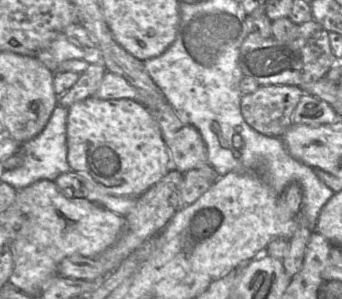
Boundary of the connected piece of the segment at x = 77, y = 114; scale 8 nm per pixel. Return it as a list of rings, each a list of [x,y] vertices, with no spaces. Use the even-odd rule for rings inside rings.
[[[90,96],[68,107],[67,161],[71,170],[88,175],[107,194],[139,196],[171,169],[171,155],[158,122],[140,102],[131,98],[101,99]]]

